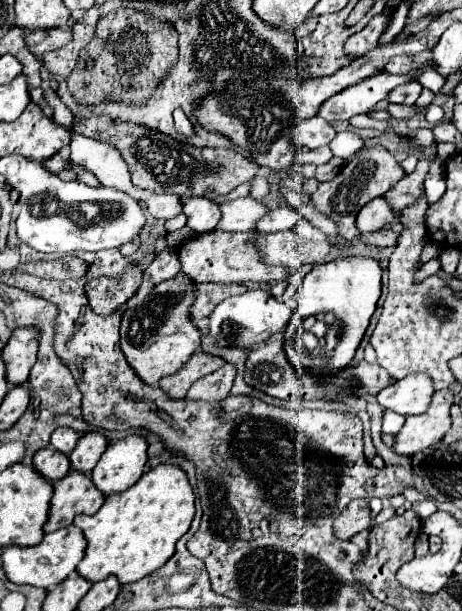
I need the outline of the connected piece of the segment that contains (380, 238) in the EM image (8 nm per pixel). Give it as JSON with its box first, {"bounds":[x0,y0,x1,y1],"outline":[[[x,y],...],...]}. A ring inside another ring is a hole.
{"bounds":[359,226,397,246],"outline":[[[385,226],[383,230],[377,230],[373,234],[359,236],[359,240],[365,240],[365,244],[373,244],[373,246],[395,246],[397,244],[397,234],[389,226]]]}

